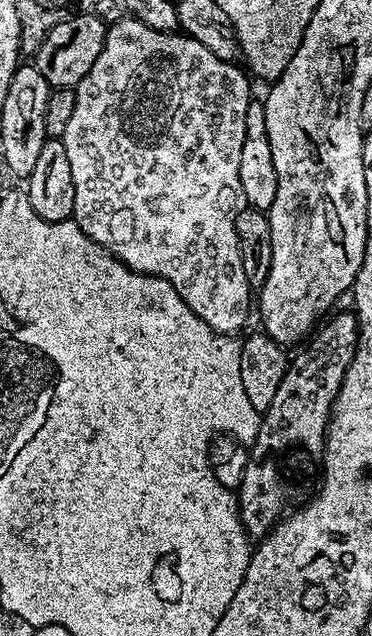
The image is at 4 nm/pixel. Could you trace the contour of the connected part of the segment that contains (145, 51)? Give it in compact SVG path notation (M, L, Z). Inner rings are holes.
M123 18L107 25L104 34L102 54L90 66L90 74L76 83L74 98L74 114L66 126L66 134L62 137L66 146L66 158L70 162L70 175L74 177L74 210L71 219L94 241L102 245L107 252L124 261L124 265L136 272L144 272L148 276L160 276L216 332L236 334L236 331L248 320L248 295L250 289L246 282L246 270L242 270L242 254L238 250L236 234L236 213L242 207L242 182L238 182L238 161L242 158L242 138L246 138L246 110L250 93L248 93L249 77L236 69L231 60L218 58L218 54L210 54L202 42L193 36L185 36L179 31L163 32L150 30L150 26L142 26L135 18Z

